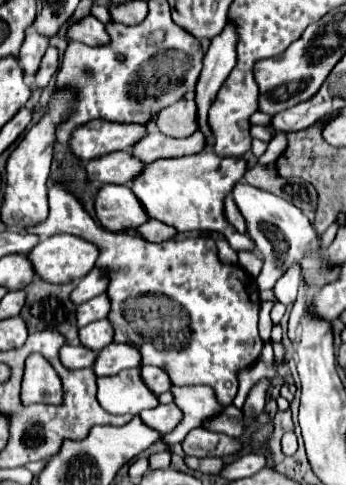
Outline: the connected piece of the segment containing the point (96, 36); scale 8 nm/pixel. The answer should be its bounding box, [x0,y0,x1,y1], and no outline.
[69,16,109,46]

